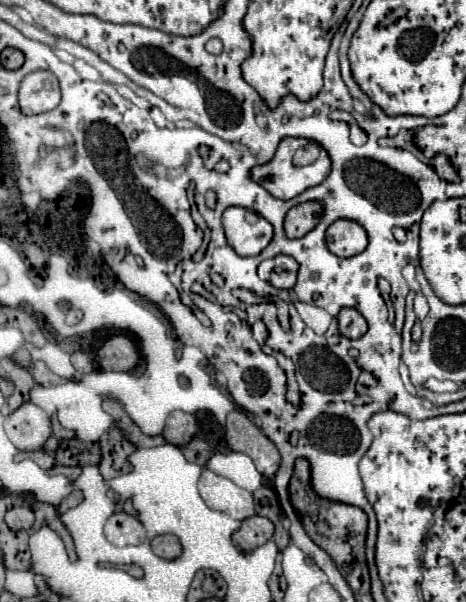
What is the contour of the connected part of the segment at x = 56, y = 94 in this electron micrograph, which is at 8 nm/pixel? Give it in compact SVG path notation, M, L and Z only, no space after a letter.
M34 71L22 79L20 85L20 107L26 115L36 115L58 107L62 93L54 73L50 71Z

